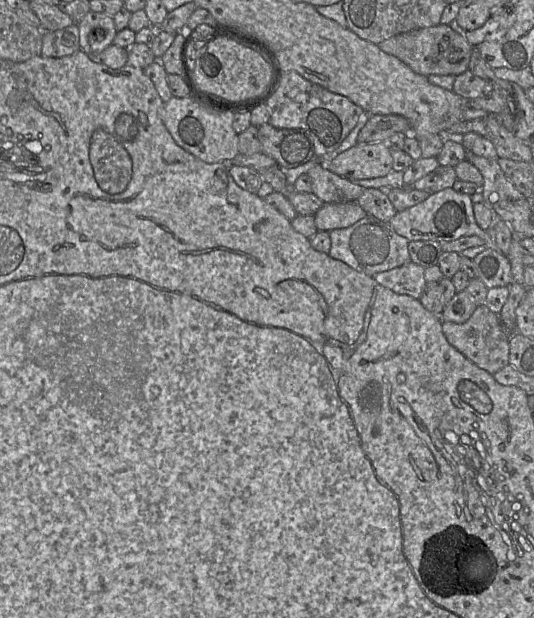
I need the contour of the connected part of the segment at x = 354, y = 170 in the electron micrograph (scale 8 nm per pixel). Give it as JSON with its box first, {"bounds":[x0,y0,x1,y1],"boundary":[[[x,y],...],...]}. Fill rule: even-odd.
{"bounds":[320,142,393,180],"boundary":[[[385,142],[357,143],[328,164],[320,164],[348,180],[372,179],[387,175],[393,169],[393,158]]]}

